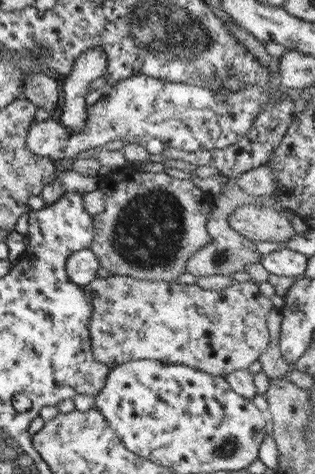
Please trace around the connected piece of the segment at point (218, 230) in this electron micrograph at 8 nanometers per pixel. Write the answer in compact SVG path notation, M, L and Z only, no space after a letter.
M203 165L196 167L192 173L198 174L201 178L219 174L224 178L224 185L222 191L215 196L215 207L211 209L208 215L209 224L206 230L208 231L211 241L201 249L195 250L195 253L185 260L185 273L191 273L191 275L195 275L196 277L210 275L229 276L234 271L245 271L245 266L251 262L260 262L262 256L256 251L254 242L231 229L229 222L226 222L226 220L229 219L229 215L237 210L237 207L245 207L245 203L249 201L249 195L245 195L245 193L235 185L235 178L229 179L213 166Z

